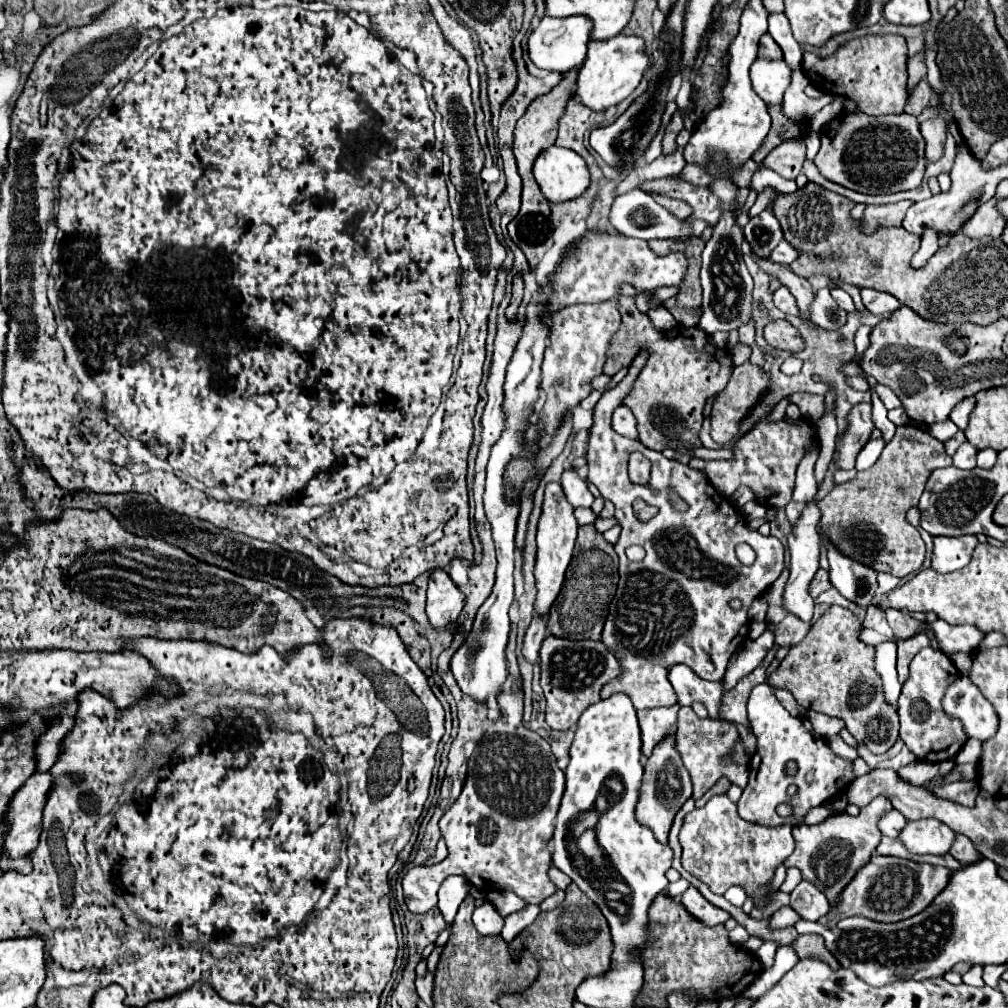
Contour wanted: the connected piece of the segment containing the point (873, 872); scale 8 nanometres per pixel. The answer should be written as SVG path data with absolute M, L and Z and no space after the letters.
M874 853L870 861L856 873L856 877L844 887L844 891L840 893L840 901L832 905L830 911L818 919L818 923L832 927L836 925L836 921L850 915L868 917L872 921L882 923L896 923L908 919L926 909L934 901L940 889L948 885L948 875L948 867L916 863L902 857L882 857Z

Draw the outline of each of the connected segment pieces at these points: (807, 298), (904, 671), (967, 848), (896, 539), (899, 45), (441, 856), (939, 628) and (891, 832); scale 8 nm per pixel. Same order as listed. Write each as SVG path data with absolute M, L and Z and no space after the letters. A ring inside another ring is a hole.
M746 240L742 242L740 251L742 251L742 254L754 257L756 263L758 263L758 267L760 267L762 271L766 271L770 277L780 279L780 283L786 285L786 287L790 289L790 293L796 297L798 307L800 307L800 317L802 317L802 319L808 319L808 305L810 305L810 301L814 299L814 293L812 293L810 283L808 283L804 277L798 277L796 273L792 273L792 269L790 269L788 265L780 265L780 263L774 263L774 261L770 261L770 259L756 257L756 255L752 253L751 246Z
M918 633L918 635L910 637L910 639L898 641L898 681L900 683L904 683L906 677L908 677L908 665L912 661L912 657L920 649L924 649L928 645L930 645L930 641L928 641L928 637L924 633Z
M956 833L956 841L952 843L950 853L962 863L974 863L976 859L980 859L980 853L974 849L972 841L960 833Z
M914 425L898 427L892 441L884 447L882 455L870 469L860 471L848 483L834 485L834 489L822 501L818 501L820 513L822 513L820 533L822 535L828 533L828 537L836 541L836 549L840 549L840 553L848 553L848 557L852 557L854 561L860 561L862 565L870 565L870 569L890 573L896 577L906 577L918 571L922 565L924 541L918 529L906 521L906 513L910 507L918 505L930 473L938 467L948 467L948 465L952 465L952 457L944 453L944 445L938 439L934 439L928 431L922 431Z
M868 35L852 39L834 55L820 59L814 53L804 53L802 69L810 83L822 93L846 95L856 101L860 111L870 116L900 114L906 103L906 39L900 35Z
M441 838L437 844L435 854L430 857L423 866L432 866L436 863L439 863L440 861L444 860L447 857L448 851L447 846L444 843L443 838Z
M934 621L928 625L944 651L974 651L976 645L980 643L980 639L984 637L984 633L980 633L974 625L948 625L946 621Z
M892 809L890 813L886 813L886 815L882 817L882 821L880 821L880 831L882 831L882 835L896 837L896 835L904 829L906 823L908 823L908 819L906 819L904 815L900 815L896 809Z

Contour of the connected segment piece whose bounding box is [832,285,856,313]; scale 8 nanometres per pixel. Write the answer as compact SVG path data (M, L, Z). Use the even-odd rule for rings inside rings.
M836 285L836 287L832 289L832 297L834 297L834 301L836 301L842 309L846 309L848 313L854 313L854 311L856 311L852 297L850 297L842 287L838 287L838 285Z

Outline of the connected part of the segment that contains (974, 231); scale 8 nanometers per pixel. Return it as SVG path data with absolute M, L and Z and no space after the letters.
M988 201L980 205L980 209L960 227L960 231L970 239L998 239L1002 235L1002 229L1006 225L1006 219L998 213L996 201Z

